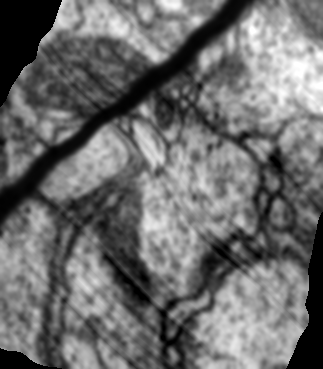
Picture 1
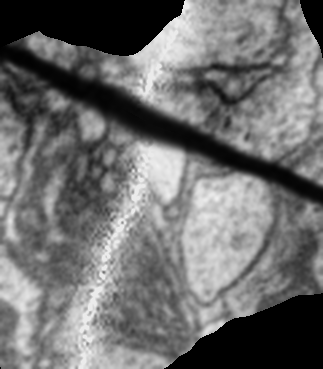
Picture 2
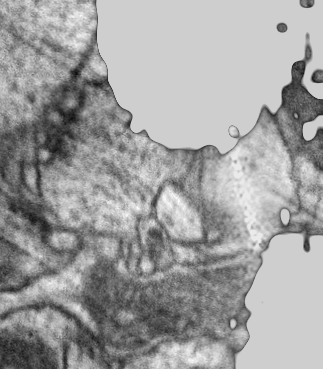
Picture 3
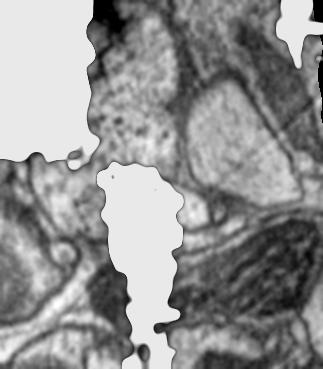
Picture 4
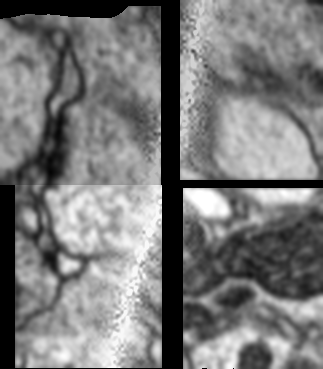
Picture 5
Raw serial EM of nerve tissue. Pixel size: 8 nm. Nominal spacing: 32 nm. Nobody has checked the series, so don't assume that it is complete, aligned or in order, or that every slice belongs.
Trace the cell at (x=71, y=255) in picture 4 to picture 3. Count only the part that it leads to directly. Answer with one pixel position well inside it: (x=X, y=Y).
(x=63, y=241)

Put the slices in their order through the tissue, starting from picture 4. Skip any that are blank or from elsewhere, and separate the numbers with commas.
4, 3, 2, 5, 1

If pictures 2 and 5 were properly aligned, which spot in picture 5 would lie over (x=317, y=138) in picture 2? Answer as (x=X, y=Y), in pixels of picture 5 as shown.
(x=152, y=17)

